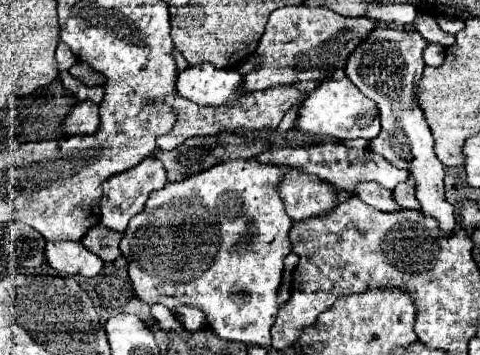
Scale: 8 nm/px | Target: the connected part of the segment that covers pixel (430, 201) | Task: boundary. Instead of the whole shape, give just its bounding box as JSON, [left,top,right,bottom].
[346,30,456,234]

